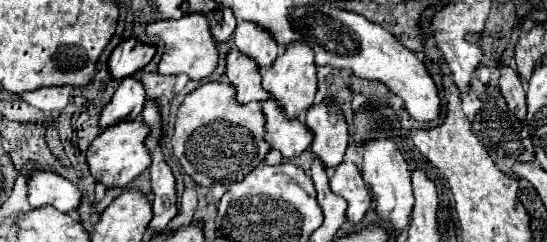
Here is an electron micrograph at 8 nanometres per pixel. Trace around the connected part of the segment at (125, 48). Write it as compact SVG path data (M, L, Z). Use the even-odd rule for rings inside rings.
M130 38L114 48L108 60L108 72L114 80L124 80L128 76L134 76L140 68L144 68L152 60L154 52L156 52L154 46L146 46Z

